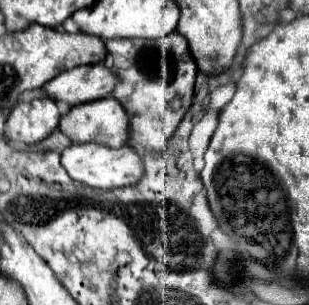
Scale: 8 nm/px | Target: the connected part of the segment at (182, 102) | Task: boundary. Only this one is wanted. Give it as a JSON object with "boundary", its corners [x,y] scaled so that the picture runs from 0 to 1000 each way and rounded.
{"boundary":[[[557,105],[524,131],[343,131],[343,157],[350,190],[337,210],[388,256],[382,282],[362,295],[362,321],[395,341],[421,387],[421,446],[408,479],[460,518],[472,505],[531,498],[628,321],[641,216],[628,210],[608,138],[583,111]]]}

